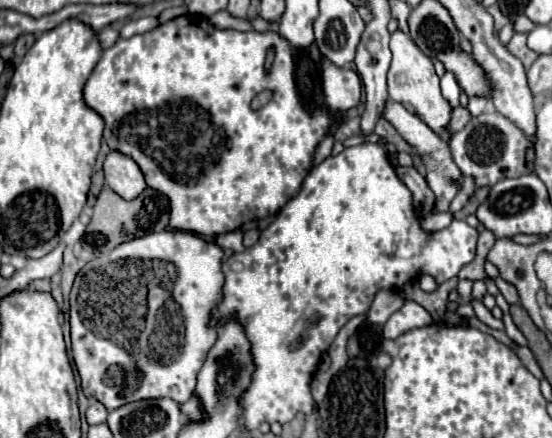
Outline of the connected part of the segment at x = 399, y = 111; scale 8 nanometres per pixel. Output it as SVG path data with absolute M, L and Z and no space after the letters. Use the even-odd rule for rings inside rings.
M387 100L385 102L385 108L383 108L383 118L387 122L391 122L391 126L403 136L403 140L413 148L413 152L419 154L419 158L423 160L423 164L427 168L427 184L435 192L435 198L437 198L435 210L437 212L445 212L449 208L451 200L455 198L455 194L461 190L461 184L463 184L463 174L457 168L457 164L453 162L453 158L451 158L449 144L439 134L435 134L421 118L417 118L415 114L409 114L405 110L405 106L399 104L399 102Z

